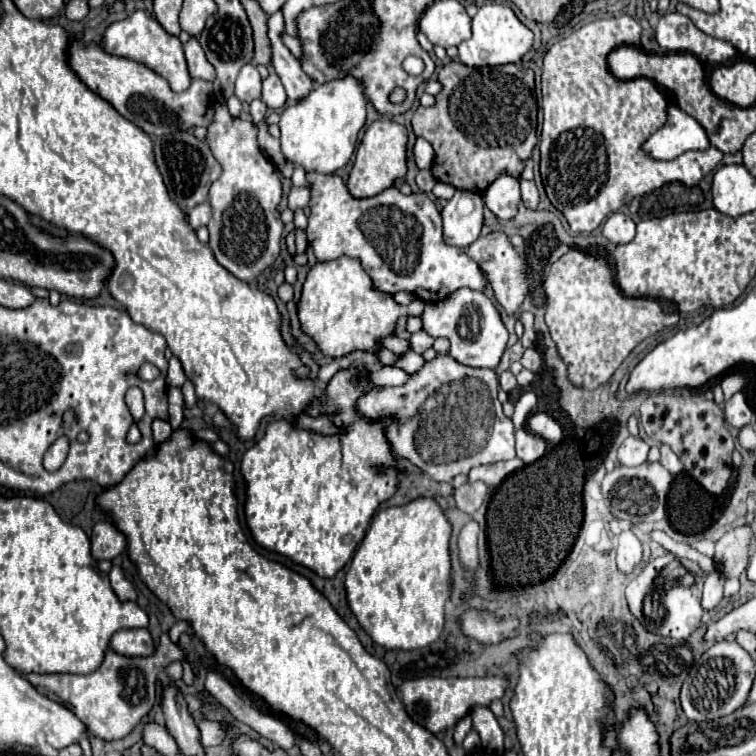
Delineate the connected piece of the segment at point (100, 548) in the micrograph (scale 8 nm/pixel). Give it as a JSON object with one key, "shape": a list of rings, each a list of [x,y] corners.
{"shape":[[[97,522],[91,534],[91,554],[95,560],[113,560],[125,548],[125,536],[113,522]]]}

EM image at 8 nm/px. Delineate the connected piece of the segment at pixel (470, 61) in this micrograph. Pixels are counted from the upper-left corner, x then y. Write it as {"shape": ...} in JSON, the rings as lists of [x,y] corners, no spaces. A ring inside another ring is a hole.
{"shape":[[[485,4],[473,16],[473,36],[459,44],[459,60],[467,66],[499,66],[521,62],[533,46],[533,32],[515,16],[507,4]]]}

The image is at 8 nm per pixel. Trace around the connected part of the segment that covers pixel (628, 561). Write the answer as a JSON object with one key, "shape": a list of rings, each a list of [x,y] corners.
{"shape":[[[623,530],[617,536],[617,566],[619,566],[619,570],[625,574],[633,572],[639,566],[641,558],[643,558],[641,540],[631,530]]]}

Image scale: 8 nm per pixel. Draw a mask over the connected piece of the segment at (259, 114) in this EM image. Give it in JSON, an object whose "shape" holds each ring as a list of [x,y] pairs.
{"shape":[[[253,100],[251,102],[251,118],[253,118],[253,122],[259,124],[261,120],[265,120],[265,114],[267,114],[267,106],[261,100]]]}

